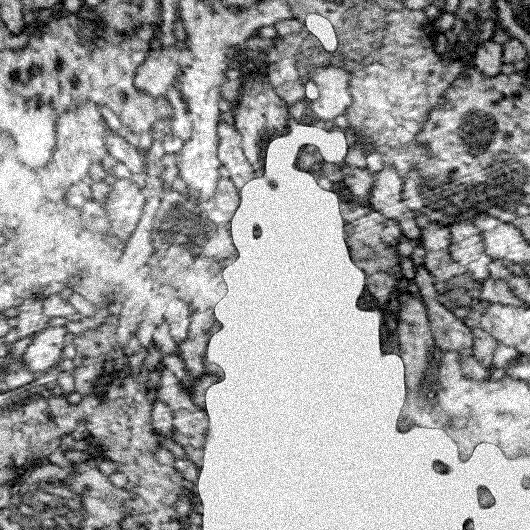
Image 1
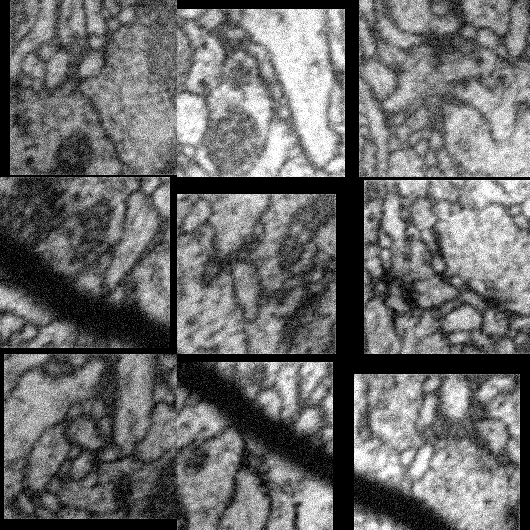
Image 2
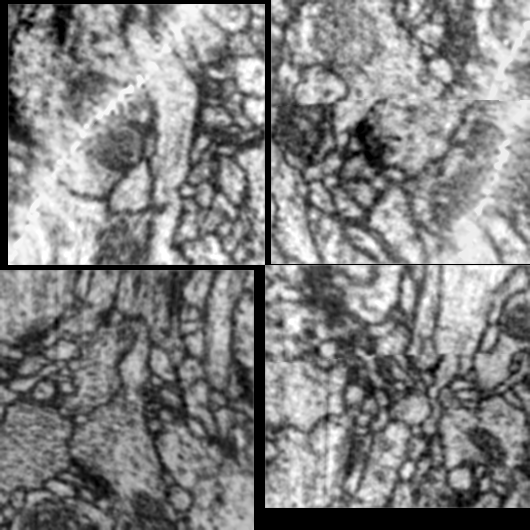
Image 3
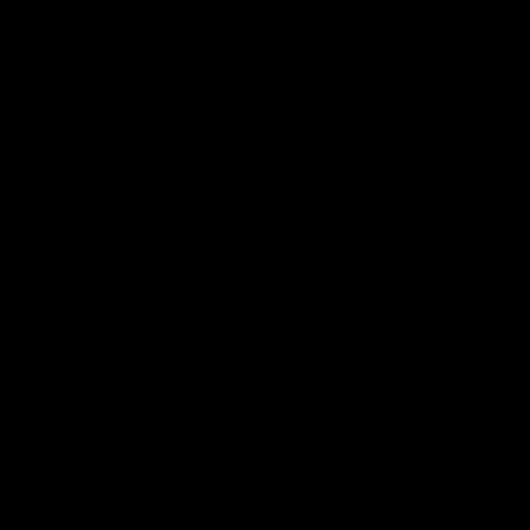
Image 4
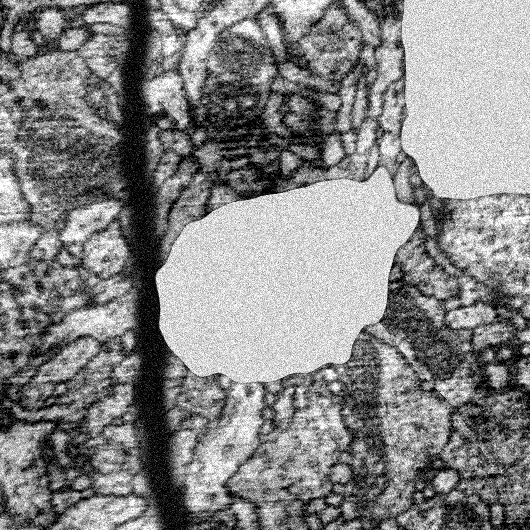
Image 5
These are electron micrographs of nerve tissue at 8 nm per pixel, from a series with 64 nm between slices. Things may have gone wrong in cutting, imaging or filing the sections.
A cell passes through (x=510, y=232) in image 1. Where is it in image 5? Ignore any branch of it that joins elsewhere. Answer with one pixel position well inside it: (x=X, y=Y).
(x=83, y=221)

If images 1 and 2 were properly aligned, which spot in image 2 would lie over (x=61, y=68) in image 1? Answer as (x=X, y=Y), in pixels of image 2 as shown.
(x=466, y=75)

